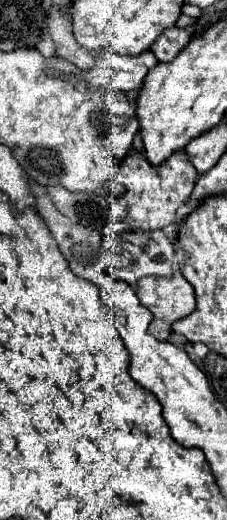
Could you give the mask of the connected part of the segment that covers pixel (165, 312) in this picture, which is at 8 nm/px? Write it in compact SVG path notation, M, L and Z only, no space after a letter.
M174 272L168 278L162 276L142 278L138 282L136 296L140 304L152 312L148 332L156 336L160 342L168 340L172 324L188 316L196 306L194 290L180 272Z

